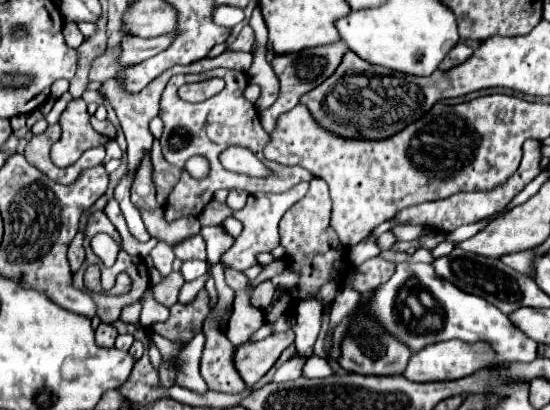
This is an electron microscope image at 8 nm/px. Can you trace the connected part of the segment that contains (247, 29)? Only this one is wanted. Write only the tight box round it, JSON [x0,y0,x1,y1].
[230,23,254,51]

